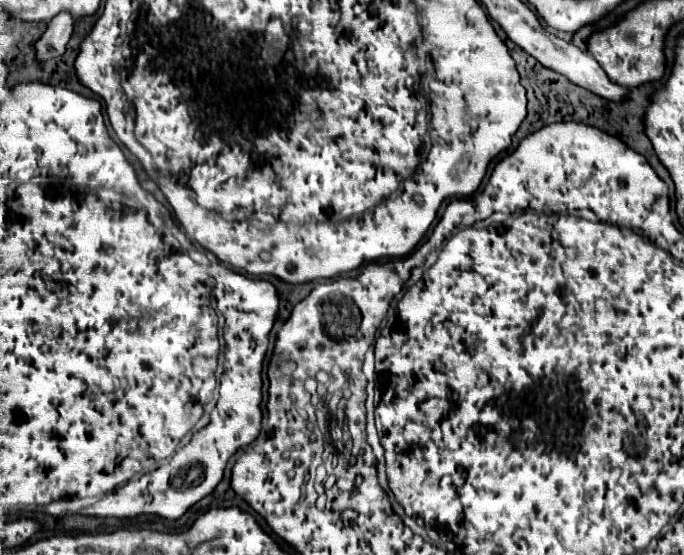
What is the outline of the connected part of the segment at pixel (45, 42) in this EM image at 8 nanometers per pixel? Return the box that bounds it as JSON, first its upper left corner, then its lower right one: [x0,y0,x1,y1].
[36,14,74,60]

